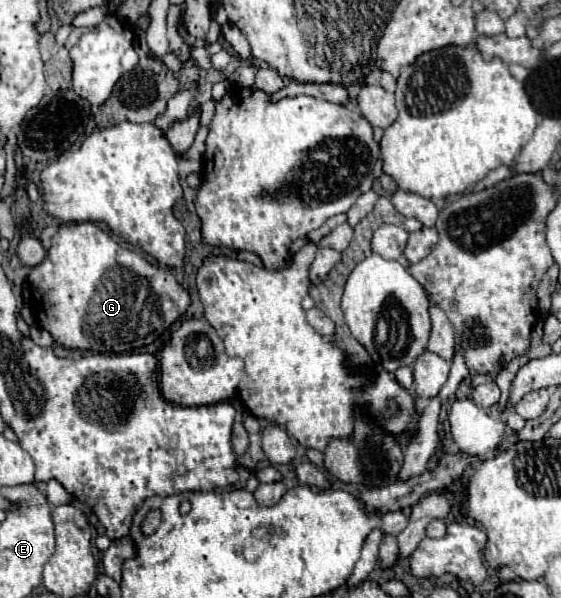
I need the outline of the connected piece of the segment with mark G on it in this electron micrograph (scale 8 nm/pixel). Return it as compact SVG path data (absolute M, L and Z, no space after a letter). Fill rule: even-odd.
M95 222L64 224L52 236L48 256L28 274L28 284L38 302L40 324L58 346L94 350L100 354L124 354L152 344L190 308L188 292L176 282L168 268L154 266L142 254L120 246Z

